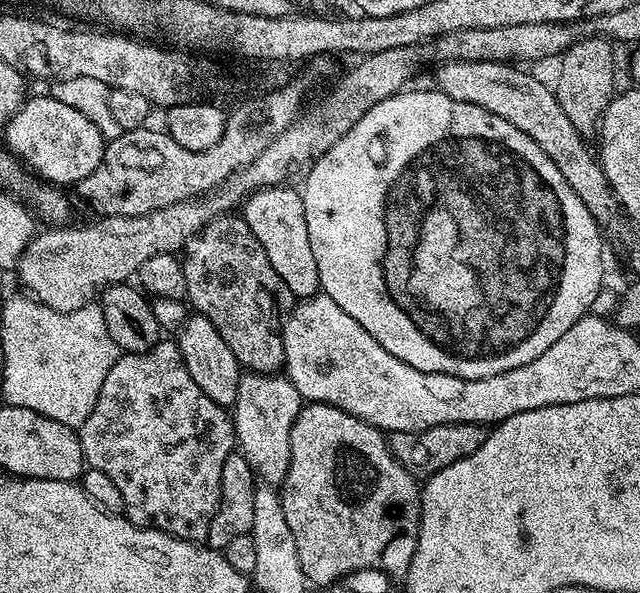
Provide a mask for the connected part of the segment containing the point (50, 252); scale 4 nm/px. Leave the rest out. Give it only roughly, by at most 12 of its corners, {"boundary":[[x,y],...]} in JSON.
{"boundary":[[566,22],[469,28],[363,55],[213,192],[39,231],[16,275],[61,312],[294,186],[418,64],[561,57]]}

